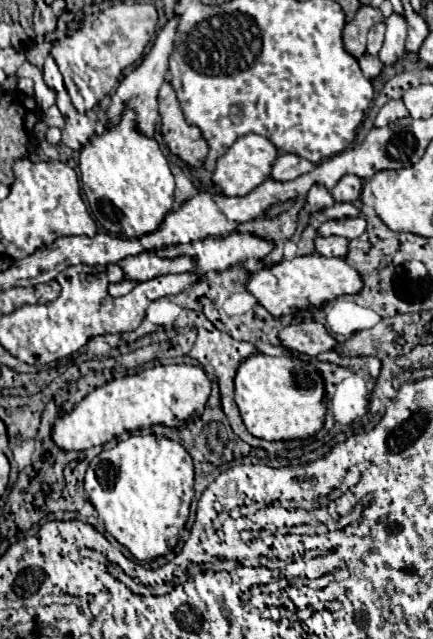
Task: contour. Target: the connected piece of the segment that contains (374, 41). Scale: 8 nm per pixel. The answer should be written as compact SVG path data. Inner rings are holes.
M376 24L370 28L370 32L368 32L368 54L376 56L380 52L382 42L384 42L384 32L386 32L384 24Z

